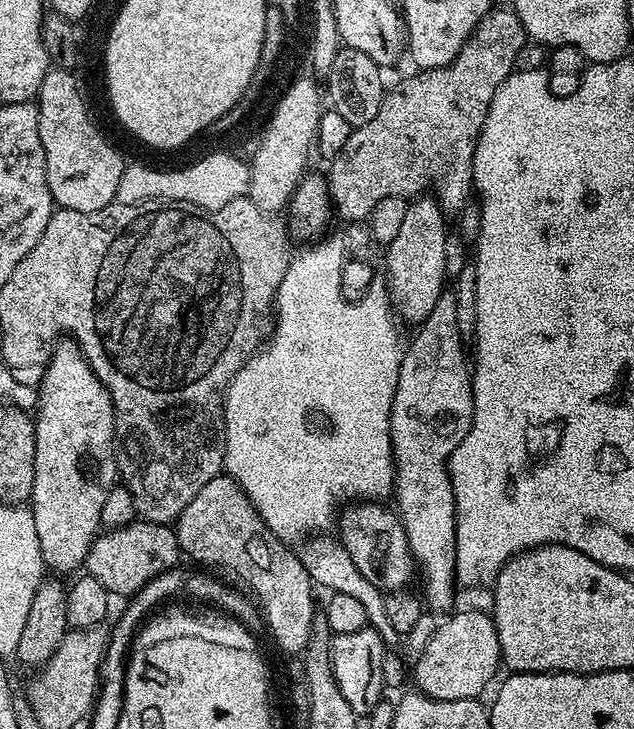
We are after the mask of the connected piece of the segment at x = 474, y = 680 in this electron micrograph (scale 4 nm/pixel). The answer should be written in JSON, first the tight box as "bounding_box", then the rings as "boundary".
{"bounding_box":[414,611,502,700],"boundary":[[[487,611],[455,612],[425,642],[424,653],[416,660],[416,672],[414,668],[415,687],[439,700],[475,700],[483,697],[484,687],[497,679],[496,671],[502,668],[496,621]]]}

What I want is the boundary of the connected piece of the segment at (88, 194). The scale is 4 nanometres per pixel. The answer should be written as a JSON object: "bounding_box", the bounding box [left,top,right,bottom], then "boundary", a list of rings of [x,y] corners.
{"bounding_box":[38,67,126,212],"boundary":[[[49,67],[38,97],[38,134],[42,138],[42,150],[46,154],[46,182],[50,186],[53,201],[59,207],[70,210],[93,212],[102,210],[116,199],[118,182],[126,167],[126,160],[116,153],[116,148],[96,129],[88,108],[84,105],[84,96],[76,89],[76,80],[67,68]]]}

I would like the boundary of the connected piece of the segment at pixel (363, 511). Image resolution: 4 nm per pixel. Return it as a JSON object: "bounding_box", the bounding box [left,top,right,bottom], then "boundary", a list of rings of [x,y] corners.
{"bounding_box":[338,502,414,594],"boundary":[[[380,502],[353,504],[356,504],[353,508],[345,507],[339,513],[340,536],[338,535],[338,538],[350,554],[350,558],[354,558],[354,566],[385,594],[407,589],[408,583],[412,580],[412,572],[414,576],[414,561],[399,515],[391,507],[383,508],[383,503]]]}

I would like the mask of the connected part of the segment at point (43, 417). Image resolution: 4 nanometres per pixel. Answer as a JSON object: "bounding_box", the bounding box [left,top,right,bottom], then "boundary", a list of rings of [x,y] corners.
{"bounding_box":[30,338,118,574],"boundary":[[[71,338],[64,339],[61,339],[59,343],[53,347],[52,356],[48,359],[48,366],[44,369],[38,380],[40,401],[36,404],[36,412],[34,411],[36,449],[34,450],[34,484],[30,499],[32,517],[34,518],[34,530],[38,534],[38,546],[40,547],[42,558],[44,559],[44,567],[51,571],[53,568],[53,570],[56,571],[53,573],[56,574],[64,574],[60,572],[72,571],[72,573],[75,573],[77,571],[75,568],[77,567],[79,569],[81,565],[83,565],[84,559],[88,557],[90,546],[94,543],[102,528],[100,519],[102,518],[102,505],[106,502],[106,494],[118,480],[118,473],[116,470],[116,411],[112,405],[112,396],[106,390],[106,386],[102,386],[102,382],[96,377],[91,366],[84,360],[84,355],[82,354],[79,343]]]}

